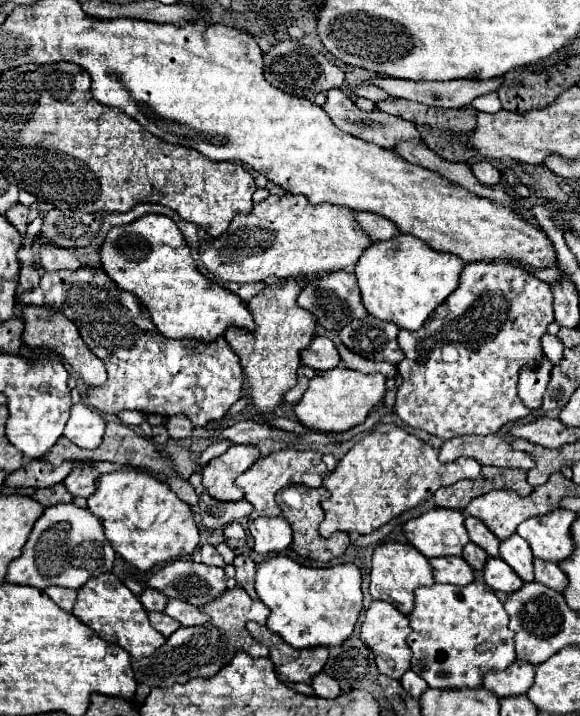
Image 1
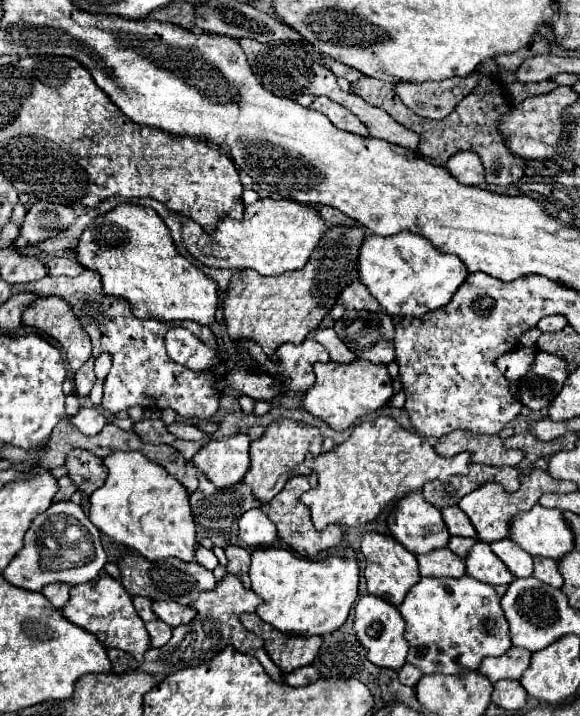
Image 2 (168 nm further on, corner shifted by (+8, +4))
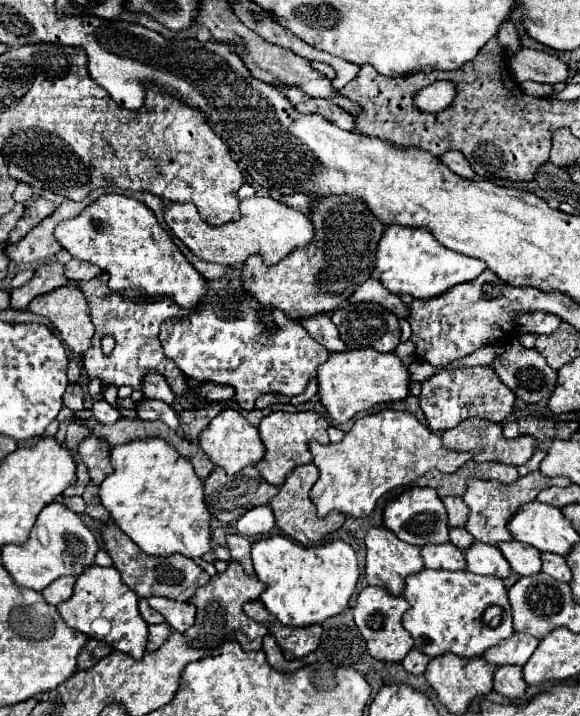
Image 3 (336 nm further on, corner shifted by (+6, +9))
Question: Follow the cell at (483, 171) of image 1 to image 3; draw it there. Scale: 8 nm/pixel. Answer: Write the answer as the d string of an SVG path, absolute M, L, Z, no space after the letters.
M448 151L446 155L442 155L440 157L448 167L450 167L450 171L454 171L456 175L460 175L460 177L464 177L464 179L474 179L474 169L472 169L472 165L468 163L468 159L462 155L462 153L458 153L458 151Z

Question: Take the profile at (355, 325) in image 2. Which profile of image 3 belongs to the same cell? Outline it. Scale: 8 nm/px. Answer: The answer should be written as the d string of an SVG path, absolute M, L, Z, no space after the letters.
M354 303L334 311L332 321L338 325L340 337L348 349L376 349L380 353L394 351L400 343L400 325L398 317L394 317L388 309L378 303Z

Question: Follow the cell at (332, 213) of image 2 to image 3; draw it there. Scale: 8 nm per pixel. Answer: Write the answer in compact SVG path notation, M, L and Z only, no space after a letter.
M288 195L288 197L280 197L280 201L284 201L286 205L302 211L304 215L312 213L312 199L308 195Z

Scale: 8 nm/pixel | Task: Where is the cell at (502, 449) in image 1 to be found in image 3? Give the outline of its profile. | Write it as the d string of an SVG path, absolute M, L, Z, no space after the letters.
M466 419L450 431L444 431L442 445L452 451L486 451L482 461L498 461L514 467L524 465L534 453L534 437L522 435L504 439L502 427L486 419Z

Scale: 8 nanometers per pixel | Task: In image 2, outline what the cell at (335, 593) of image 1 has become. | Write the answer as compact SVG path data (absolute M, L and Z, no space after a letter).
M256 548L252 552L252 590L262 598L256 614L284 634L324 636L338 630L358 596L358 564L350 558L330 556L322 562L294 556L286 548Z

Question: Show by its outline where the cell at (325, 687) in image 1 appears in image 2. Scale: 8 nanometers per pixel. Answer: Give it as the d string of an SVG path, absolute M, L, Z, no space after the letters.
M302 666L302 668L296 668L294 672L288 672L288 674L282 674L284 682L288 686L306 686L314 680L318 680L318 672L312 668L312 666Z

